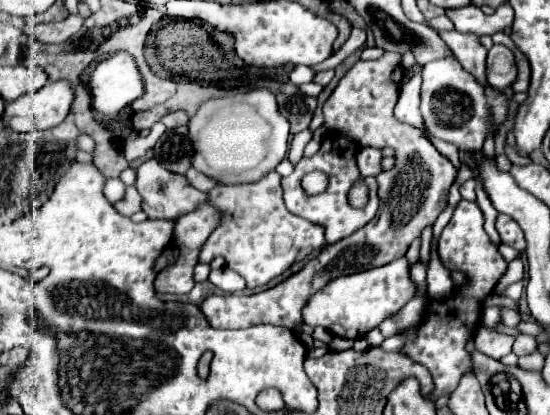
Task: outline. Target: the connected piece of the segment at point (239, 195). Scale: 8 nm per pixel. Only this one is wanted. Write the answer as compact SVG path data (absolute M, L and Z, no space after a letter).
M269 172L251 184L217 186L207 196L211 206L221 212L221 224L205 242L199 260L211 262L215 256L223 256L227 266L241 274L251 290L269 284L295 262L325 246L323 226L299 218L285 208L281 176L277 172Z

